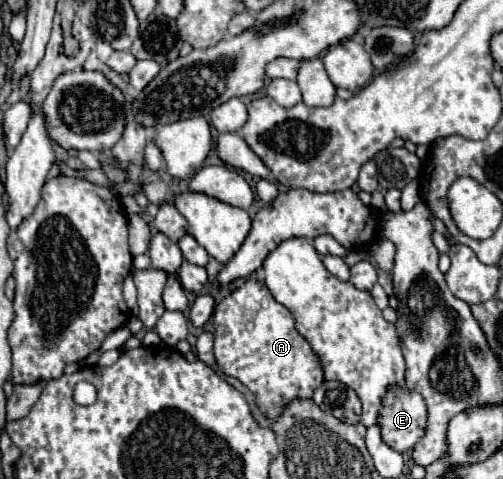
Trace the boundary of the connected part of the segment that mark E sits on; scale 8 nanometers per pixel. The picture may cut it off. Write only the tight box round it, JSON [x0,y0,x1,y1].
[379,386,427,450]

